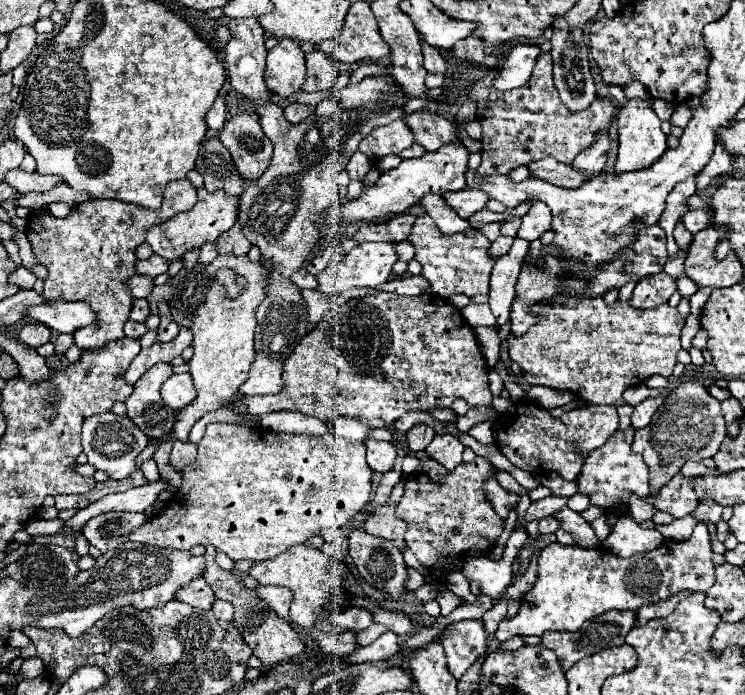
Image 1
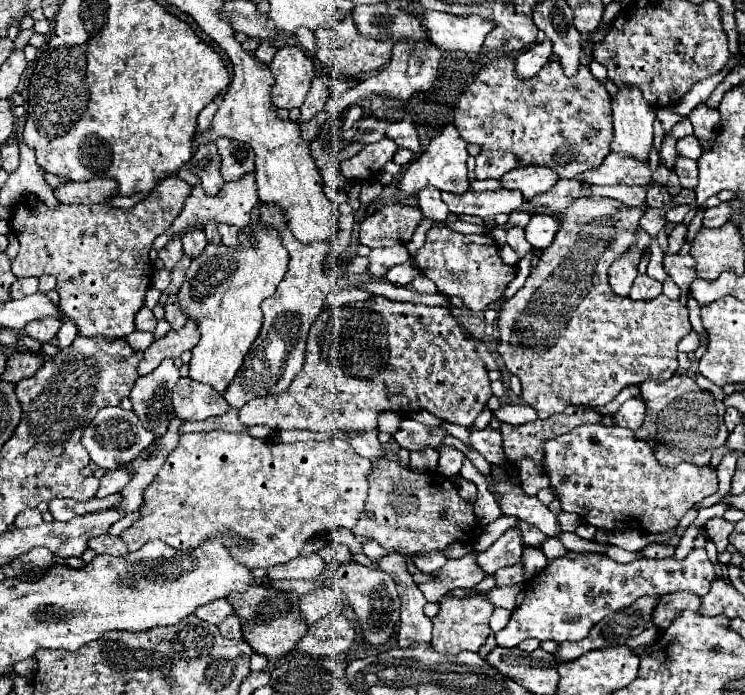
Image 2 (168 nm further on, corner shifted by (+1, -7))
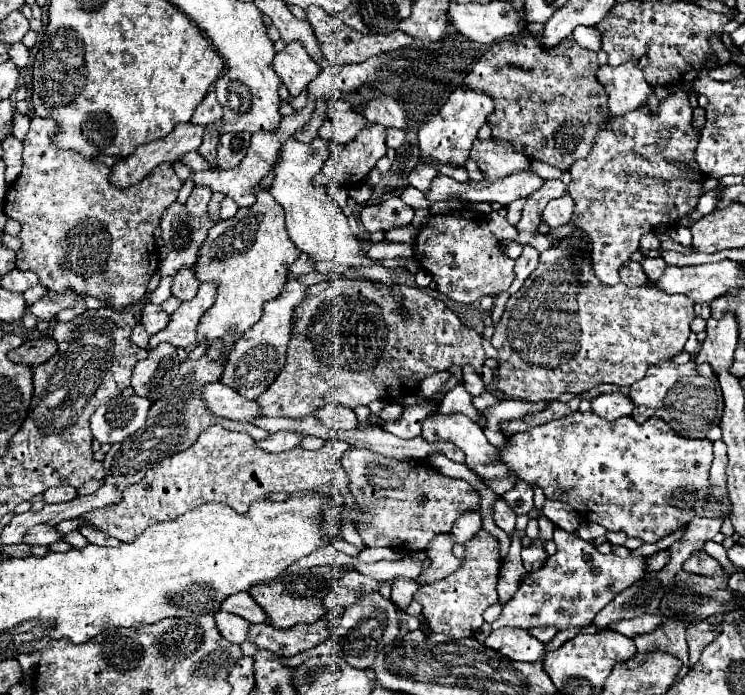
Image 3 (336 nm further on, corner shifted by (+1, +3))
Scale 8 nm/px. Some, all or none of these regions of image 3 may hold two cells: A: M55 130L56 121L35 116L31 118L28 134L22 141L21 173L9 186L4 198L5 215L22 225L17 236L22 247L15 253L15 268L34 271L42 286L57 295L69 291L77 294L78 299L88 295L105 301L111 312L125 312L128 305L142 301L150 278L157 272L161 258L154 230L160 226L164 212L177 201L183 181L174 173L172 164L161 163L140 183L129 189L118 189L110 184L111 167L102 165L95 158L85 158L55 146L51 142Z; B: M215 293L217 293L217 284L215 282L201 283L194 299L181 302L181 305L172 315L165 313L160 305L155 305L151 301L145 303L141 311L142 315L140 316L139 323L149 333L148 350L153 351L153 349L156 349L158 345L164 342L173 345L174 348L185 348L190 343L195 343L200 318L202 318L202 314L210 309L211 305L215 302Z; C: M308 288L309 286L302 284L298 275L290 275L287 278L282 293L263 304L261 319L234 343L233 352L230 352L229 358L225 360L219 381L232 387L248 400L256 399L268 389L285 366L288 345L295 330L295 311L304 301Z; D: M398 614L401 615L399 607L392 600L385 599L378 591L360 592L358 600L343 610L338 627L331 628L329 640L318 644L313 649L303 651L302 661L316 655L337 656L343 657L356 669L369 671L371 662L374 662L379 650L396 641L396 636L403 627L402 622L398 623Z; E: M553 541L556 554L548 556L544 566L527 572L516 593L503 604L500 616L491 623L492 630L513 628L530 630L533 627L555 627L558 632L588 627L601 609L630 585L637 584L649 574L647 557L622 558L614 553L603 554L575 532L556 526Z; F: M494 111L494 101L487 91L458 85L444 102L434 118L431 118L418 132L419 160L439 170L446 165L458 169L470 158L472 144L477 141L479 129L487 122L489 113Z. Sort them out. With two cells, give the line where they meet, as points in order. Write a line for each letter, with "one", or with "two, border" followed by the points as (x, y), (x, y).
A: one
B: two, border (170, 315), (169, 321), (160, 330), (149, 335)
C: one
D: one
E: one
F: one

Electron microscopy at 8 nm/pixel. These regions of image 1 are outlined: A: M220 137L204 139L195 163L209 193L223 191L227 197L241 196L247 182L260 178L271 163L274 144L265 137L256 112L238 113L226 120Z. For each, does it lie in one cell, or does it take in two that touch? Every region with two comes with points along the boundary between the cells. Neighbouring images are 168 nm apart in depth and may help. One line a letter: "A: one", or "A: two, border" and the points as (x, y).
A: two, border (219, 138), (228, 151), (236, 171), (247, 181)

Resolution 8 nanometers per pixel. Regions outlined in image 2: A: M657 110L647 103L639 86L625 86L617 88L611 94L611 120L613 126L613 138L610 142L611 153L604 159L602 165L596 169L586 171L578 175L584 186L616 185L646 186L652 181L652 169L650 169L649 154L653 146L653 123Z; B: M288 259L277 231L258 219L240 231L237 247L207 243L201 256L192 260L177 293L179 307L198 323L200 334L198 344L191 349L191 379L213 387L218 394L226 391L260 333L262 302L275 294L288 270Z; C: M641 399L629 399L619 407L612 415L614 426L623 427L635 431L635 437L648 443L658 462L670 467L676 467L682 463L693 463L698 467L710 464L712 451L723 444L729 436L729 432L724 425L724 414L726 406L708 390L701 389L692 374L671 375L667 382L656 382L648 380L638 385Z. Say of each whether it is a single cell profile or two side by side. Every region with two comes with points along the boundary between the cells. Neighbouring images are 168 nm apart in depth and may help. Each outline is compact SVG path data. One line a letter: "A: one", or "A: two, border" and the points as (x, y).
A: two, border (611, 152), (630, 155), (640, 162), (647, 162)
B: one
C: two, border (641, 397), (645, 405), (645, 412), (643, 421), (635, 432)

